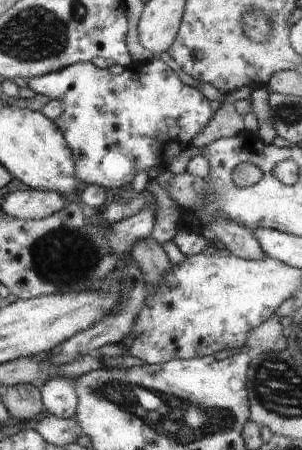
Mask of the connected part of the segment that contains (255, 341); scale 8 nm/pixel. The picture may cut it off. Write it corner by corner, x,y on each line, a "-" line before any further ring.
275,314
263,322
261,326
256,326
246,338
246,346
248,346
253,353
262,353
263,350
281,350
285,348
284,334
279,317

